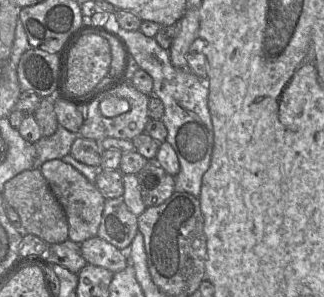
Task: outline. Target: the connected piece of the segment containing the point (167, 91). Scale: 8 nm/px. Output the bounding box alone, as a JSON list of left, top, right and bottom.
[118,30,214,198]

